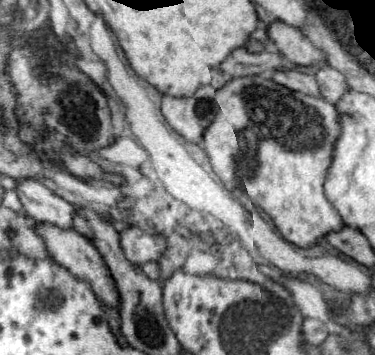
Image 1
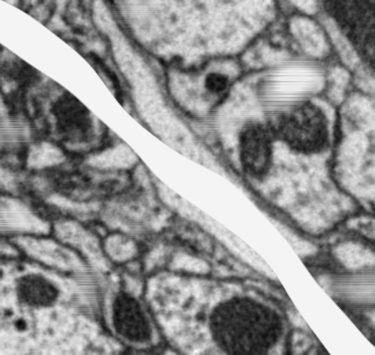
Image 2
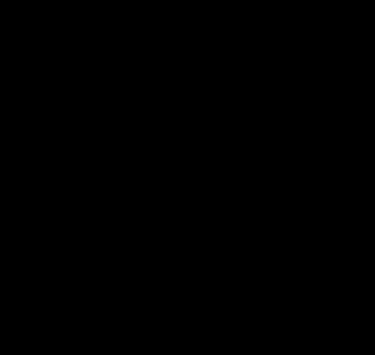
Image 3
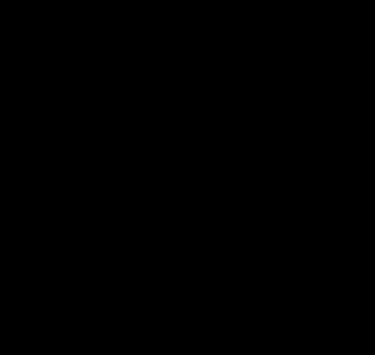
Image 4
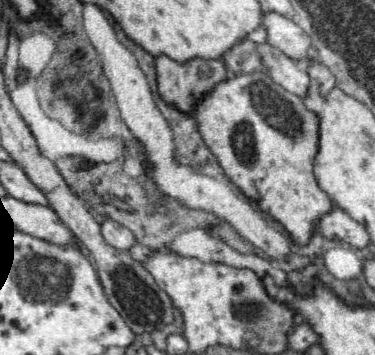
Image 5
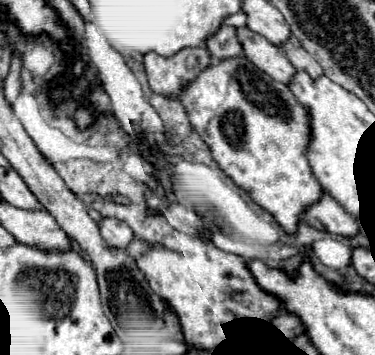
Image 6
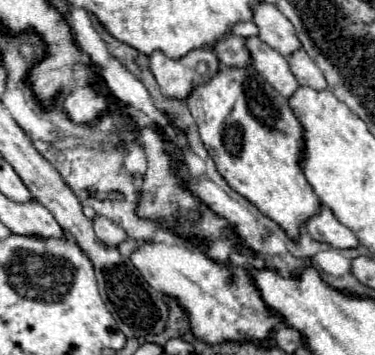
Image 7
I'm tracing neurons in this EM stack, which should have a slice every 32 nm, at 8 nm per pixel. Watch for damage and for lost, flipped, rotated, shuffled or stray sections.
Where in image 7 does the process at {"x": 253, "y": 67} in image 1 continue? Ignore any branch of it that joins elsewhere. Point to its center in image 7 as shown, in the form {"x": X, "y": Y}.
{"x": 232, "y": 51}

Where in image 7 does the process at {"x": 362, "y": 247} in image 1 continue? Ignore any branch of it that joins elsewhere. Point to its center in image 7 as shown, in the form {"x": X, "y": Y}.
{"x": 325, "y": 227}

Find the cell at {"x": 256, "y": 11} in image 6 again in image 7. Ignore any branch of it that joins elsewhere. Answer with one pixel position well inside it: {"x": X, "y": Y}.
{"x": 275, "y": 29}

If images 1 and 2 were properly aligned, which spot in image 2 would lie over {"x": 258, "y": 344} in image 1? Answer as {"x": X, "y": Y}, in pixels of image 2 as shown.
{"x": 250, "y": 338}

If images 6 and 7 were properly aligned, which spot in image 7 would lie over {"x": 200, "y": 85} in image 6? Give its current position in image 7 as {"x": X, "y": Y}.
{"x": 209, "y": 96}

